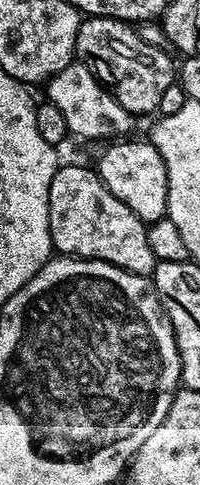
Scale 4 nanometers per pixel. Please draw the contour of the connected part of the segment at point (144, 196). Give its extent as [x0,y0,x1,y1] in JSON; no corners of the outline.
[98,138,168,225]

